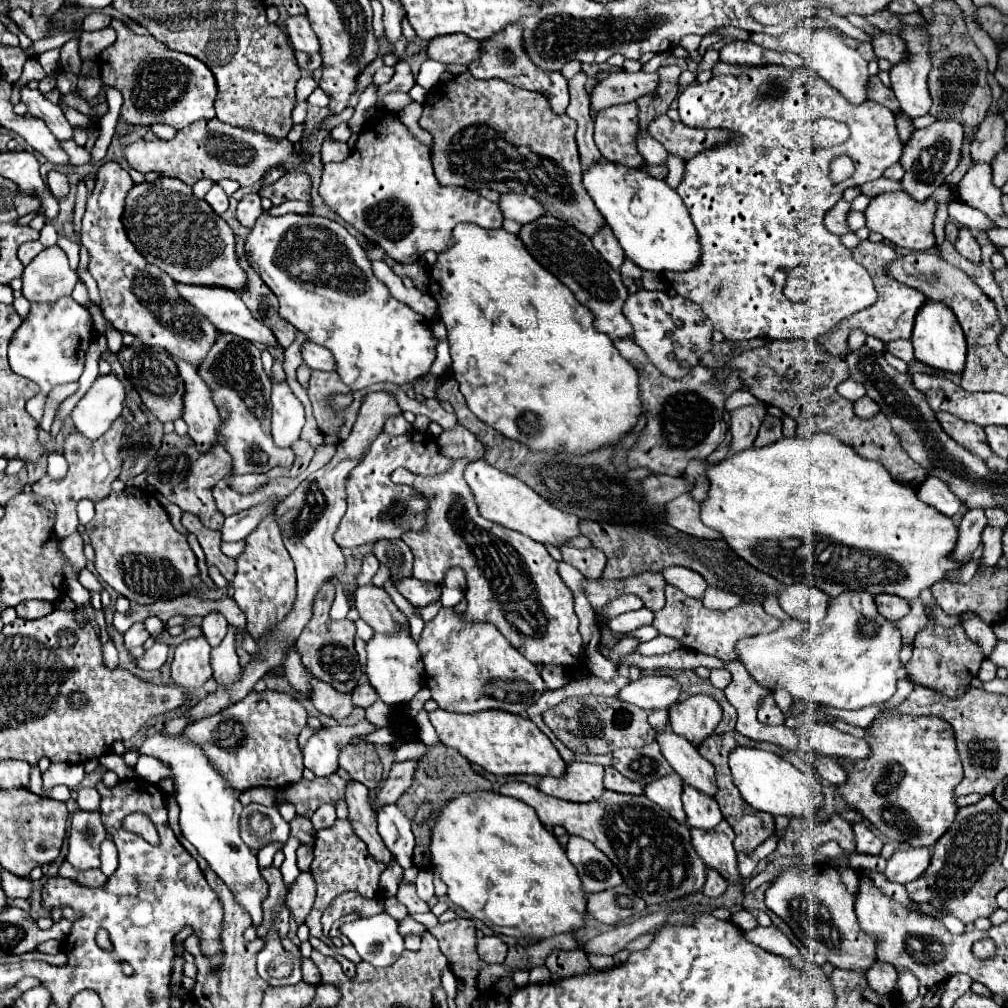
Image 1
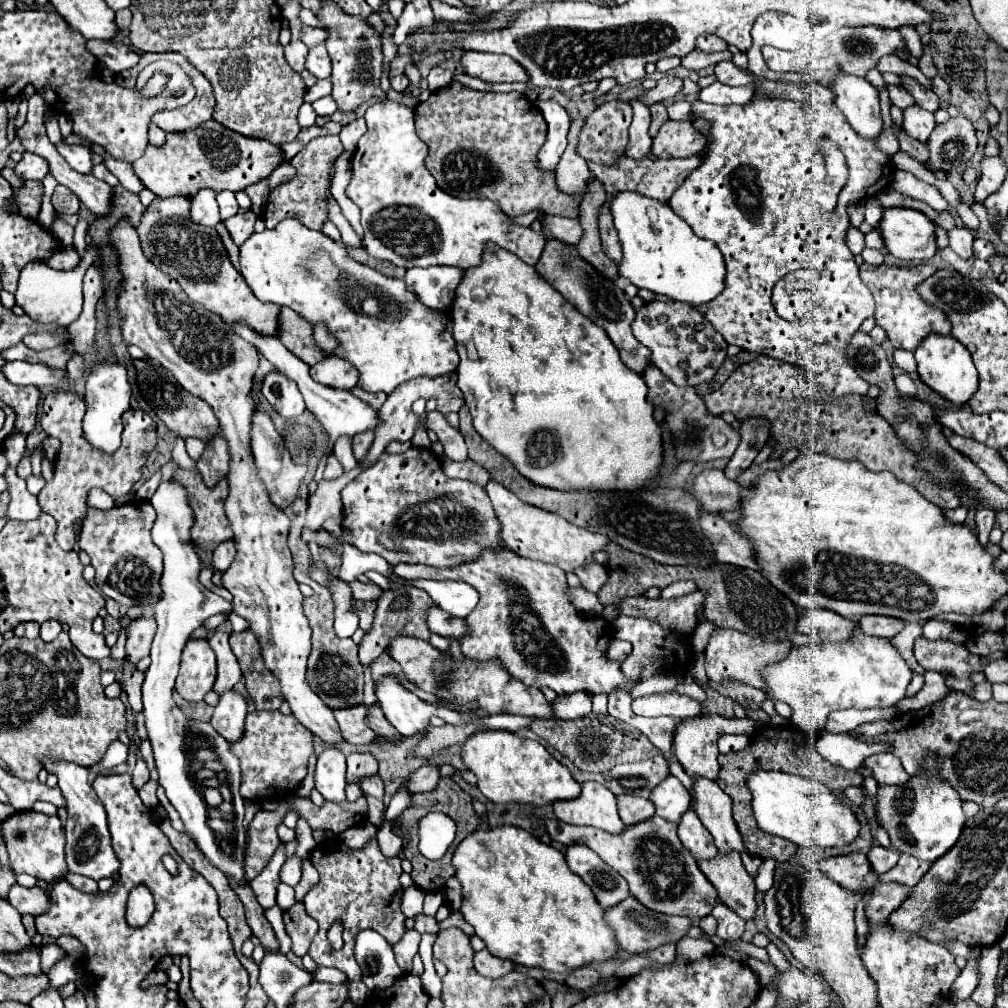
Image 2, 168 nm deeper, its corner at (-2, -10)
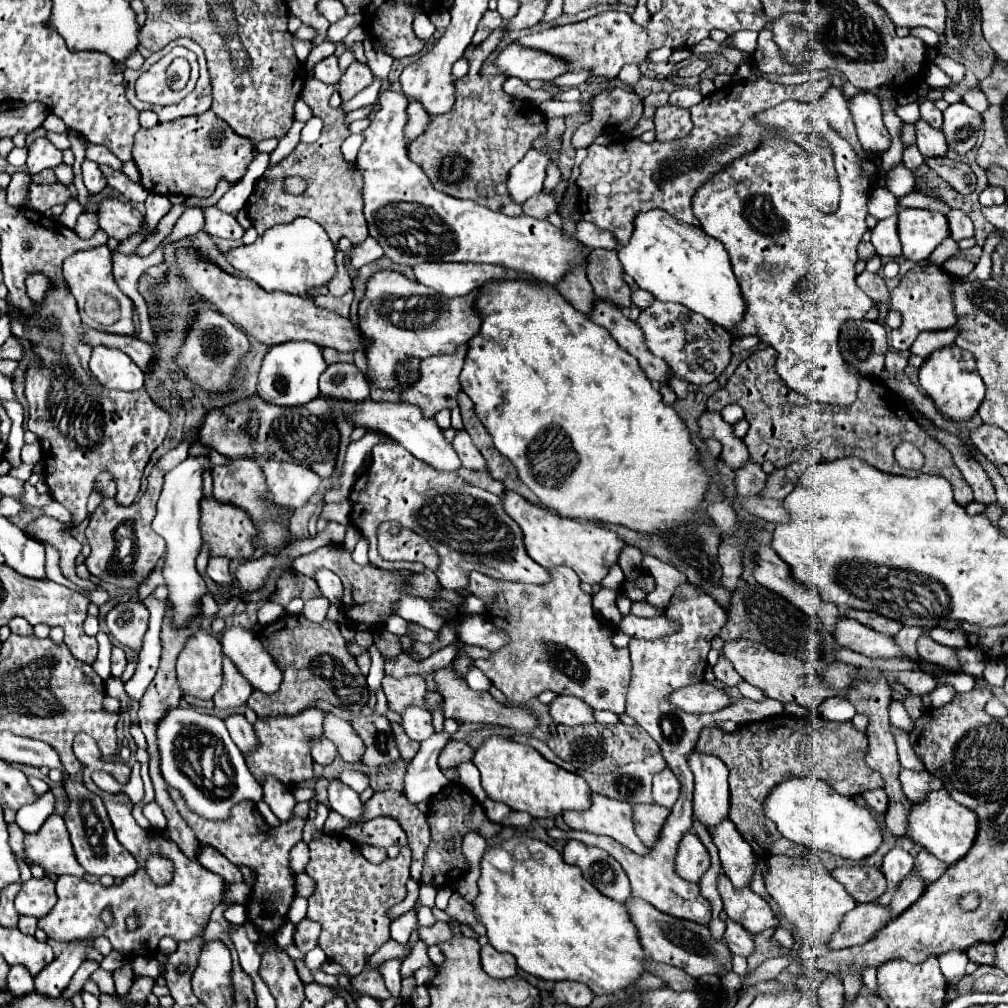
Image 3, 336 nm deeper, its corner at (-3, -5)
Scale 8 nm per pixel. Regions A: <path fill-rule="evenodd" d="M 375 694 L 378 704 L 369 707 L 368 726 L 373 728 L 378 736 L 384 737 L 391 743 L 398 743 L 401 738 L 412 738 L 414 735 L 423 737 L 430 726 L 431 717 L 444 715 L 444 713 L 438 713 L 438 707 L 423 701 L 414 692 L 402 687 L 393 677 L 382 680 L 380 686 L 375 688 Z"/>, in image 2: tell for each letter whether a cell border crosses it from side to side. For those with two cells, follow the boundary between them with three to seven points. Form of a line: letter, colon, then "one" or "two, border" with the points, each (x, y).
A: two, border (377, 704), (385, 718), (401, 737)

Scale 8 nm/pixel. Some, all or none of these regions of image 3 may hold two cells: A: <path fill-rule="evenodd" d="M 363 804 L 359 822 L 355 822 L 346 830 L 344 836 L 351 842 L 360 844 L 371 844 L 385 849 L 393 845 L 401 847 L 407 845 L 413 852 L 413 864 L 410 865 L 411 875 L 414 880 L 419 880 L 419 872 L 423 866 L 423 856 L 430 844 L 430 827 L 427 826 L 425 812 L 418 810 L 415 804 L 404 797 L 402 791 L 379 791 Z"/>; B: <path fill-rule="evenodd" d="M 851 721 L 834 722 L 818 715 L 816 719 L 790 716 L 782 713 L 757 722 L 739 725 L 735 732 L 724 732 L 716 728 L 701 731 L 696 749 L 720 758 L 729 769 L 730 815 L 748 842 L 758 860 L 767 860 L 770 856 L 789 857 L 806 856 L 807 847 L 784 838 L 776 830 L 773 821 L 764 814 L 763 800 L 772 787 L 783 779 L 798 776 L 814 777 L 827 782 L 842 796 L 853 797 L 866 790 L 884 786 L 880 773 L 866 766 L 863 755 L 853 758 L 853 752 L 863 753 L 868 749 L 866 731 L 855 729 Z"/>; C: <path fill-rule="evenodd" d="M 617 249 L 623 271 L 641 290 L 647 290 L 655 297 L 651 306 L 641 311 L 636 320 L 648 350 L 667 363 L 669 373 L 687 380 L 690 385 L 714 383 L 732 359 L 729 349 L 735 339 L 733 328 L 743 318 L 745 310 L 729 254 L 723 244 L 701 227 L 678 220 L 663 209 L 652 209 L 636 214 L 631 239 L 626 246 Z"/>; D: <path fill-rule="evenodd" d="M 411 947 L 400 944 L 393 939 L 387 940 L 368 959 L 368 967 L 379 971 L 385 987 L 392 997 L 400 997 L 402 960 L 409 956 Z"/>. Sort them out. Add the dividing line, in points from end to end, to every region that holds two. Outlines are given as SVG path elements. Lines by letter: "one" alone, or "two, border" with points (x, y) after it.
A: two, border (359, 821), (371, 819), (379, 814), (394, 817), (404, 832), (406, 844)
B: one
C: two, border (655, 299), (682, 303), (688, 309), (704, 315), (732, 333)
D: two, border (401, 960), (399, 958), (387, 959), (375, 968)

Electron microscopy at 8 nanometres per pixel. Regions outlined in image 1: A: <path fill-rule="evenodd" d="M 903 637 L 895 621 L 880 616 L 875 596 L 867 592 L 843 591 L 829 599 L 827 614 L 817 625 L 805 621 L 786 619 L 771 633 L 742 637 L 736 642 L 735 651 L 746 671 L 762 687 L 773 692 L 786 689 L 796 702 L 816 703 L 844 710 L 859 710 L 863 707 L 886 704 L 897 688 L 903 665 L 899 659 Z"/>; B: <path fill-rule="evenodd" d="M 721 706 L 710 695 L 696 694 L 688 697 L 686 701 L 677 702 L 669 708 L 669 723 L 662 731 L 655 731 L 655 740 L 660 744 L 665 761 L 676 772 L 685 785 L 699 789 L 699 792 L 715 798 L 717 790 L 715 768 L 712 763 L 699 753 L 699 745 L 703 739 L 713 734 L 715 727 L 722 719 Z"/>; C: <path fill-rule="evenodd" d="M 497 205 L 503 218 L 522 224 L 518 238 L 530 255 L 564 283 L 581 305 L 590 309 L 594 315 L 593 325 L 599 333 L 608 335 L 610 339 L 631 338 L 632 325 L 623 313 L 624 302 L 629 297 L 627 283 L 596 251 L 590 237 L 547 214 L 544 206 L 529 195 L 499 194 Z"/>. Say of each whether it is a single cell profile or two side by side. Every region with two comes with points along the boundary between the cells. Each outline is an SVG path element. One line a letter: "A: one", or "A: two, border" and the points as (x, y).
A: one
B: two, border (668, 724), (677, 734), (685, 736), (698, 746)
C: two, border (546, 214), (534, 219), (522, 224)

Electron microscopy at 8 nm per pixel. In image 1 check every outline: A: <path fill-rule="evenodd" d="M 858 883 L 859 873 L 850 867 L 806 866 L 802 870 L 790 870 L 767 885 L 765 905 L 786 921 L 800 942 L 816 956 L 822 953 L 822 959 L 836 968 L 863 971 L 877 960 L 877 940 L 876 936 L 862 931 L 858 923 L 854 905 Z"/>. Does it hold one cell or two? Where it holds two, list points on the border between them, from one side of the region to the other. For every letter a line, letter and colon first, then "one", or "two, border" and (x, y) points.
A: two, border (836, 869), (835, 871), (845, 887), (853, 896)

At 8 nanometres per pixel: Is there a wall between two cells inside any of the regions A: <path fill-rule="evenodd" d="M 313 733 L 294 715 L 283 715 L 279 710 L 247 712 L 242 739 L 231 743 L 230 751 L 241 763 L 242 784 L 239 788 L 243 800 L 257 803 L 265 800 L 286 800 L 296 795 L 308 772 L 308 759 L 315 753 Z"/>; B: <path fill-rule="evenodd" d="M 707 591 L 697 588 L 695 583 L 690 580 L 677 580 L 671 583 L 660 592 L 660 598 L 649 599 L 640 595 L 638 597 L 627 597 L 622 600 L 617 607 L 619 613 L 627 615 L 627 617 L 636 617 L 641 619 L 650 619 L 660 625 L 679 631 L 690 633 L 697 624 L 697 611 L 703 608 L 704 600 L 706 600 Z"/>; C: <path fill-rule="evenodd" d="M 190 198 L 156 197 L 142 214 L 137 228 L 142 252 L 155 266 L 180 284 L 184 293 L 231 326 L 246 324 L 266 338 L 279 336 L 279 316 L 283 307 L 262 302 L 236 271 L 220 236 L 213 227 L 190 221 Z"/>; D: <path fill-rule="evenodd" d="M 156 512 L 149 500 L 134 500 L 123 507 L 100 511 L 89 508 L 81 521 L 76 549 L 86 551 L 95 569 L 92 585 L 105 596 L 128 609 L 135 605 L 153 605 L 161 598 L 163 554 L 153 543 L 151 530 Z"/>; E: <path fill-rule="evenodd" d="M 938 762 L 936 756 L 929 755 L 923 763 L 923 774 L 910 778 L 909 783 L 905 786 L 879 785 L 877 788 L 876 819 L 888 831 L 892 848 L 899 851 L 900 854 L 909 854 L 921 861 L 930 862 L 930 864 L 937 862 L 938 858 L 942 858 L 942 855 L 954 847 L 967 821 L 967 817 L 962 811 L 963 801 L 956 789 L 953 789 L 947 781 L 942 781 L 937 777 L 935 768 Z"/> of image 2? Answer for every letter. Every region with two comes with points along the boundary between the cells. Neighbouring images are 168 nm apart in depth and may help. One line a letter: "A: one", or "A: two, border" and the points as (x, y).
A: one
B: two, border (697, 588), (680, 596), (660, 598)
C: one
D: one
E: one

